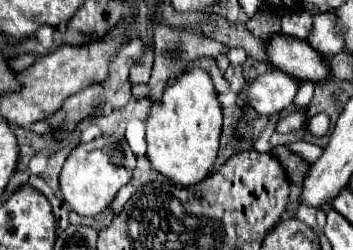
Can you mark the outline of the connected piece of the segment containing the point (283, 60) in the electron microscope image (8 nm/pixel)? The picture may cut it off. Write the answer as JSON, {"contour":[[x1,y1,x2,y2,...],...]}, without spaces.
{"contour":[[271,35,263,41,267,61,273,69,289,73,299,81,323,81,329,75,329,67,325,65,323,57,309,49,307,41,285,37,285,35]]}

